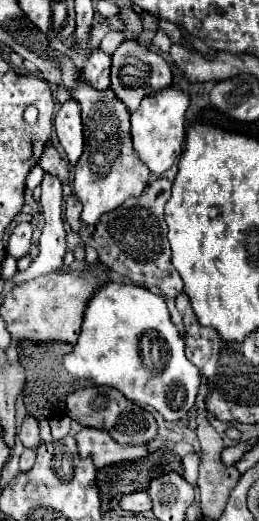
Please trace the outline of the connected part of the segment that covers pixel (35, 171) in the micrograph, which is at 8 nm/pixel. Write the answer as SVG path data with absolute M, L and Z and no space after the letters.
M37 164L29 172L26 180L26 187L33 190L35 189L42 181L45 172Z

